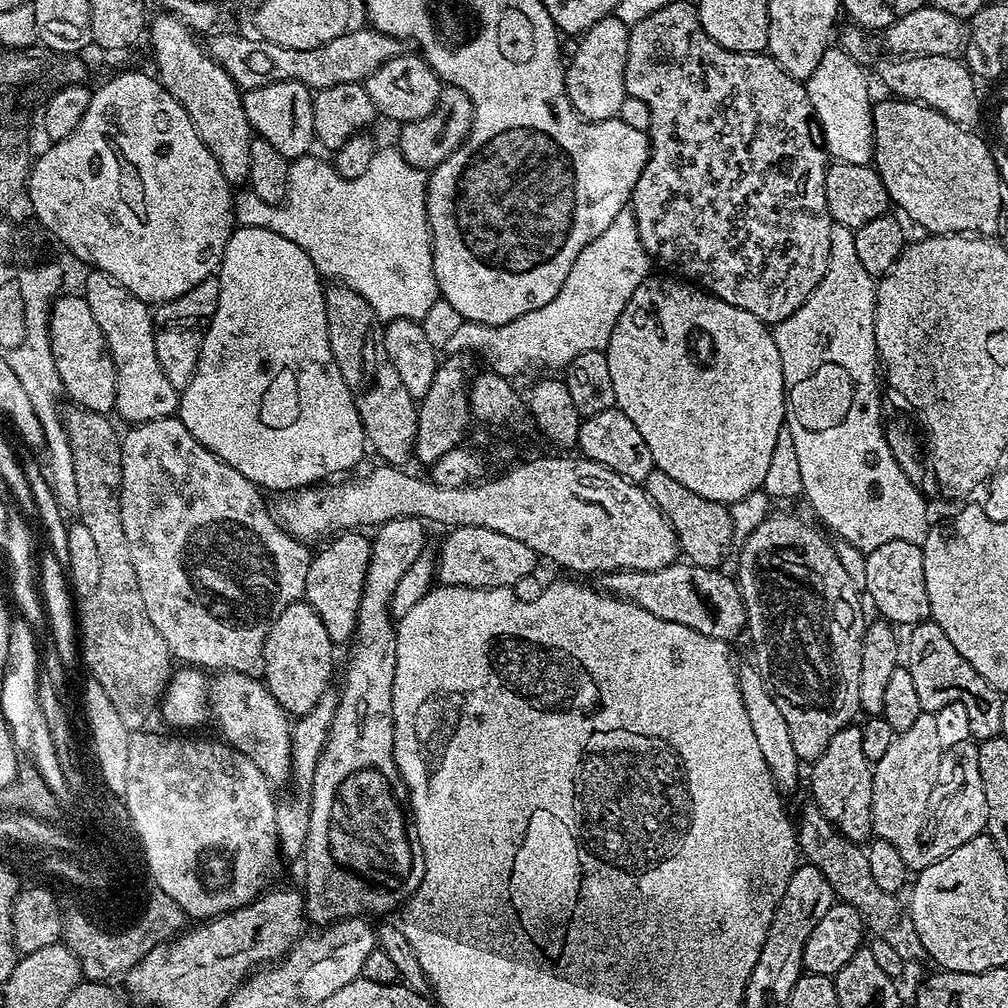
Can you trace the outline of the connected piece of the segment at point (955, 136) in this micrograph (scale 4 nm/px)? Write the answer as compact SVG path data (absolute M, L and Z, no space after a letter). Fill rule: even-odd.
M888 98L892 100L884 100L881 102L880 105L873 107L870 112L870 124L871 127L874 129L874 156L876 152L876 162L874 162L874 169L877 175L880 176L880 181L882 182L882 186L886 191L888 191L888 198L889 201L893 205L896 204L898 207L901 208L902 211L905 212L906 215L909 216L910 219L913 220L916 224L921 224L922 227L928 228L924 230L931 230L933 233L936 234L988 234L995 229L996 226L996 219L999 216L999 209L1000 209L1000 172L998 169L996 169L996 160L994 157L992 157L992 152L990 149L988 149L988 144L986 141L983 140L980 136L975 136L977 133L975 131L963 128L962 126L958 126L954 122L950 122L950 118L946 118L941 112L935 112L933 108L927 108L924 104L917 104L915 100L905 100L903 98Z

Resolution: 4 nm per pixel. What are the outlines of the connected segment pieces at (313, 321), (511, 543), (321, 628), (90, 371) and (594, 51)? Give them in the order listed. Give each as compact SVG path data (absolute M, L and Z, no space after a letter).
M240 226L229 236L228 245L225 246L220 257L218 279L220 289L218 290L216 309L213 310L207 321L206 327L208 329L205 330L204 336L202 332L199 337L192 376L183 385L178 396L180 420L186 426L189 436L198 438L198 442L202 446L206 446L206 450L214 453L219 460L224 460L230 466L234 466L234 470L238 470L238 474L242 474L261 489L273 488L276 494L288 494L293 490L315 485L327 477L324 475L327 474L331 464L338 463L340 456L354 451L356 443L365 439L364 429L358 419L357 405L355 403L353 405L348 404L349 389L342 386L340 372L332 363L332 355L328 345L328 331L326 330L322 277L317 272L312 259L306 254L306 250L302 250L294 242L290 242L284 236L274 234L269 228Z
M465 526L454 528L447 533L448 537L440 544L440 568L438 564L438 576L445 585L458 584L465 588L495 588L507 585L521 576L527 576L533 571L532 560L534 553L518 538L510 538L507 534L500 534L498 530L479 528L478 526Z
M306 602L299 603L288 604L275 613L266 628L262 653L263 683L278 706L292 718L305 716L317 707L328 684L328 655L332 652L327 625Z
M83 295L55 297L48 316L49 342L52 345L54 366L61 376L63 391L73 405L89 408L95 412L109 413L116 398L116 377L112 371L112 360L104 344L102 330L90 314L90 306Z
M612 18L605 28L592 28L576 44L572 57L567 57L563 69L564 89L573 108L585 118L606 120L615 117L625 95L622 75L622 47L626 42L626 28Z

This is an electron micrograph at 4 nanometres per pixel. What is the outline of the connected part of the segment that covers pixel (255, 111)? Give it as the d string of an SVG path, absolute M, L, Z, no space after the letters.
M293 80L286 82L274 82L261 88L250 88L243 93L242 101L244 114L248 119L253 133L261 140L268 140L270 146L274 146L286 158L309 155L311 144L314 144L314 133L312 130L312 98L313 93L305 84L299 84Z

